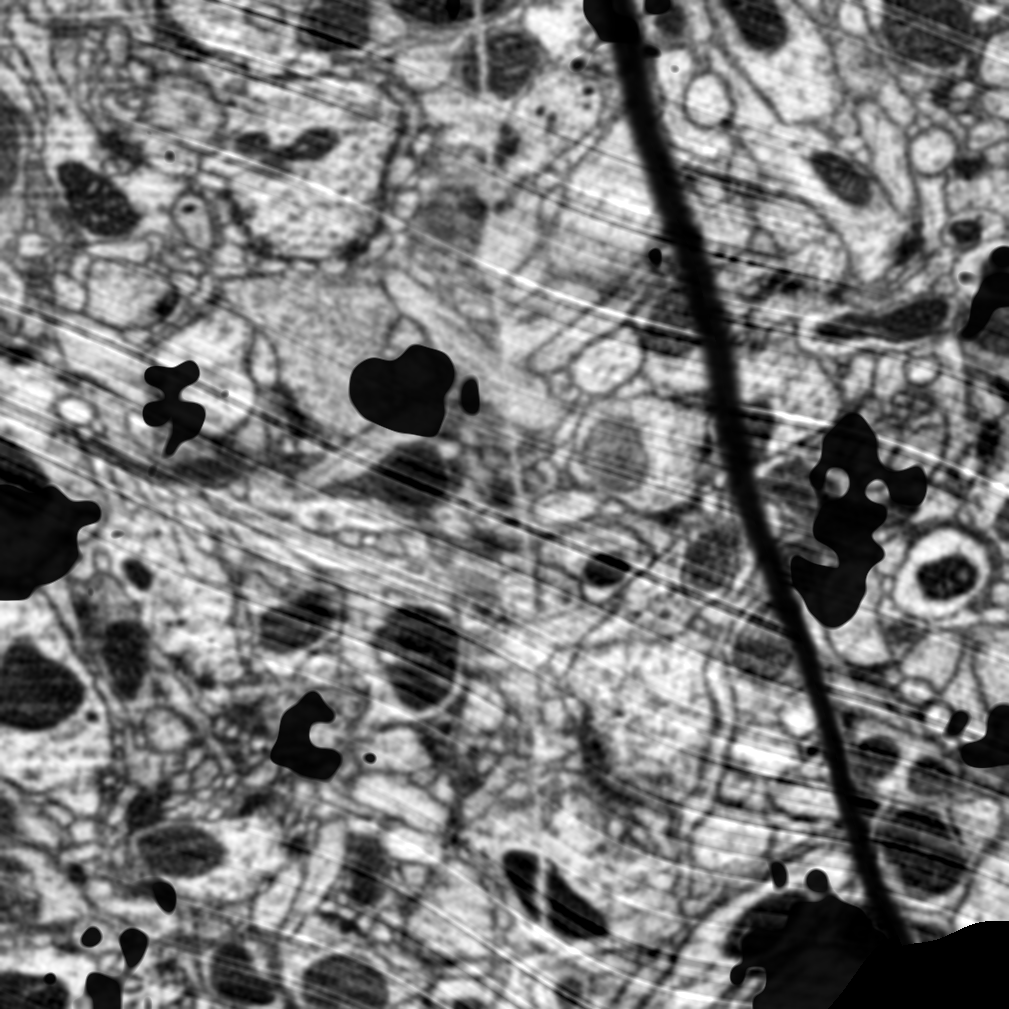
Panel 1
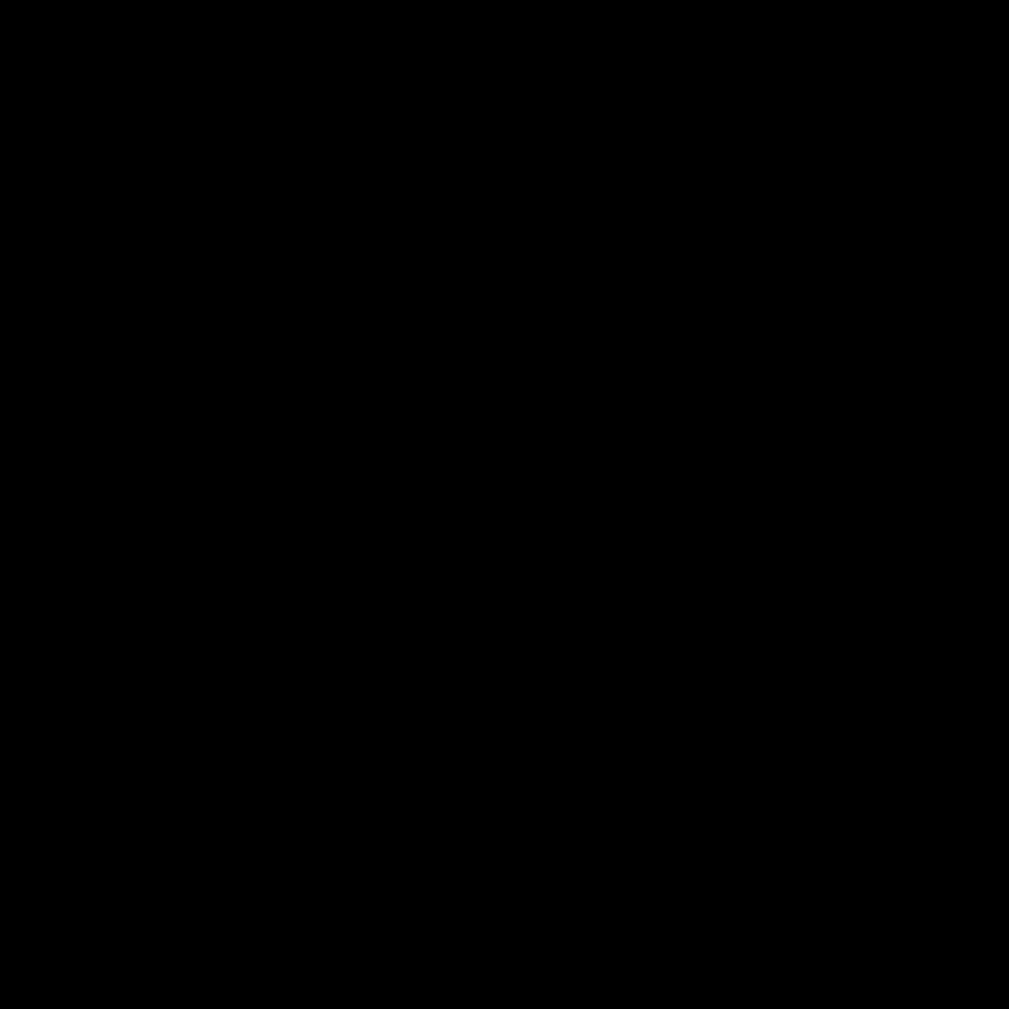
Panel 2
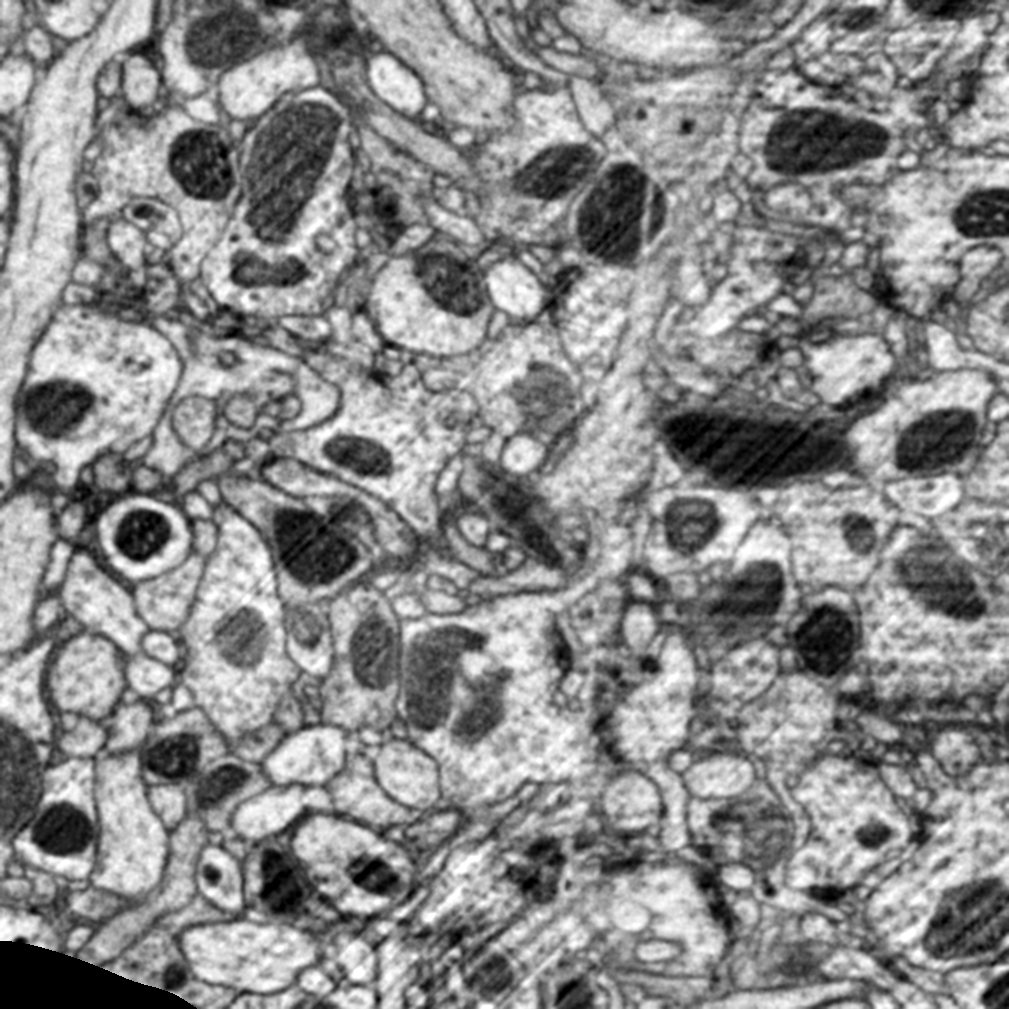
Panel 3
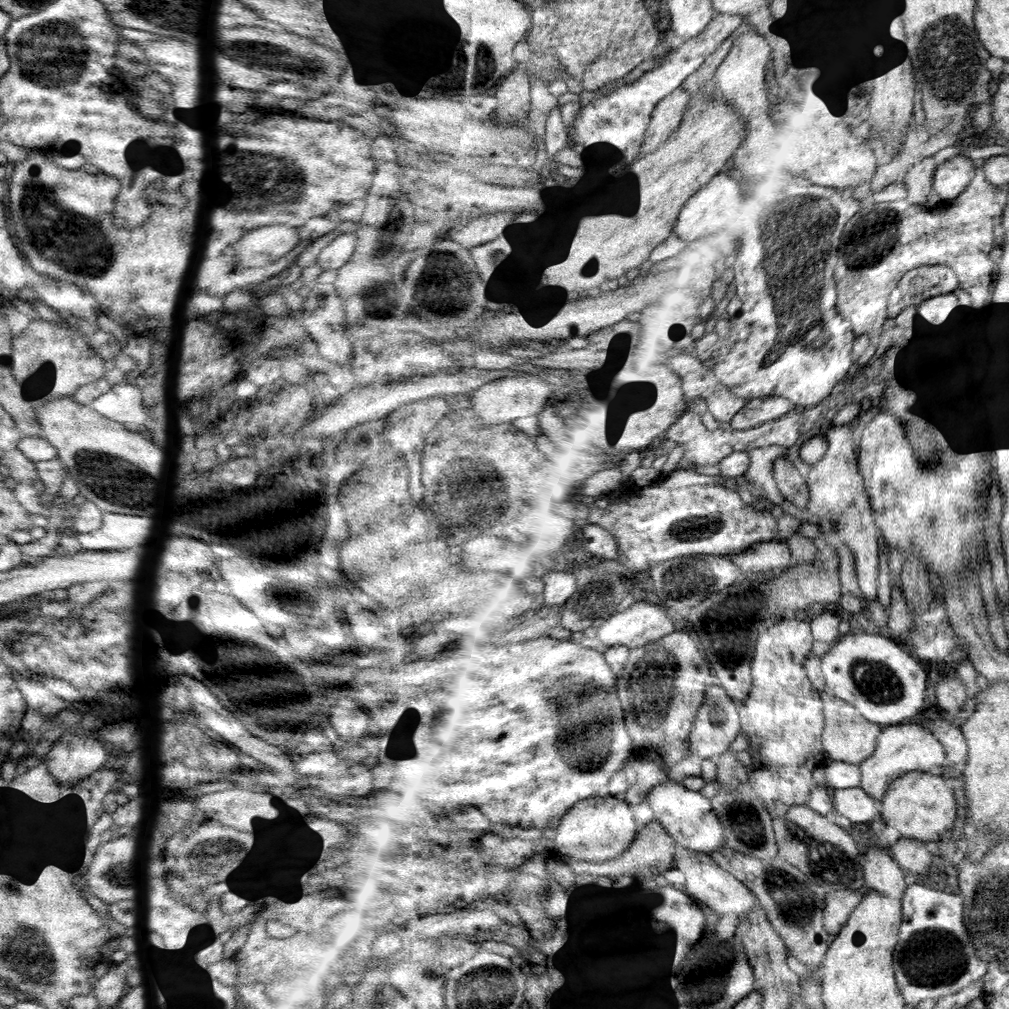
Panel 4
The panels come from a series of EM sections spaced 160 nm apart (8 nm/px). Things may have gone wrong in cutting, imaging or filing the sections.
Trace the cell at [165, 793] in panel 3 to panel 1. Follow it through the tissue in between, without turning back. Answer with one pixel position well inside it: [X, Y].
[979, 821]

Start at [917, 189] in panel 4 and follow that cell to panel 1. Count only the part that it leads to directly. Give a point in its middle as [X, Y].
[935, 214]

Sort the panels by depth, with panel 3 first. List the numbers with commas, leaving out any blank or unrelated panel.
3, 4, 1

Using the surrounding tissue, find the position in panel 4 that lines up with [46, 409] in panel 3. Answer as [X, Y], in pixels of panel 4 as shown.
[979, 544]

